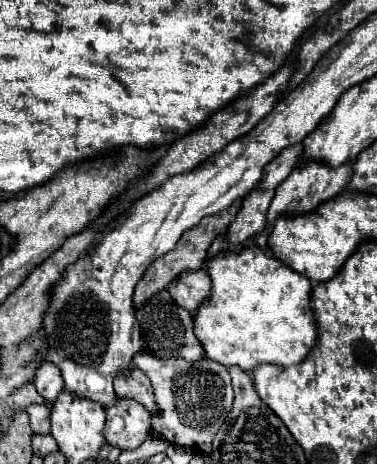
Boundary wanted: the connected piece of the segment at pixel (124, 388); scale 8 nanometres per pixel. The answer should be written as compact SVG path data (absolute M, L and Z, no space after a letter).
M132 369L132 375L128 375L128 379L118 379L116 381L116 393L124 399L138 401L152 415L160 415L160 409L156 407L156 397L154 397L152 383L140 369Z

